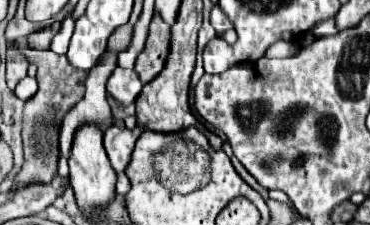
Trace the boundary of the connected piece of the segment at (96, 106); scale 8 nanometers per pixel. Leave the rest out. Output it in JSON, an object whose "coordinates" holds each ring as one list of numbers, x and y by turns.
{"coordinates":[[105,54,101,64,97,64,87,78,87,92,85,98,75,104,63,118,61,122,61,130,59,130,59,150,65,158,69,158,69,150,71,150,71,142,73,142,73,134,75,130,83,124,97,124,101,128,109,126,109,118,111,118,111,108,107,102,107,92,105,92,105,84,107,78,111,76,111,72,117,68,117,56,115,54]]}

